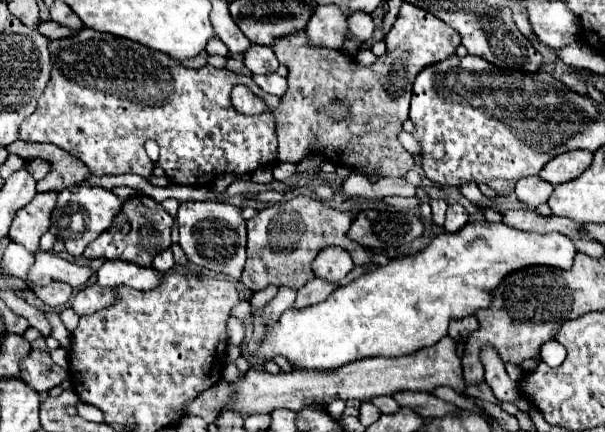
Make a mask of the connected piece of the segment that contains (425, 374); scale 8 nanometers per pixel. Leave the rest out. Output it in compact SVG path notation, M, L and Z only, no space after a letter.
M442 337L436 345L424 347L416 353L404 357L374 357L374 359L360 359L340 369L330 371L306 371L294 369L290 373L270 375L266 371L250 369L242 381L232 383L238 393L232 397L228 409L236 409L242 415L252 413L272 413L274 409L286 407L300 413L306 405L322 403L328 405L334 399L372 399L378 395L392 395L396 391L432 391L434 387L448 385L456 393L464 393L466 383L462 377L462 361L456 353L456 341L452 337Z

